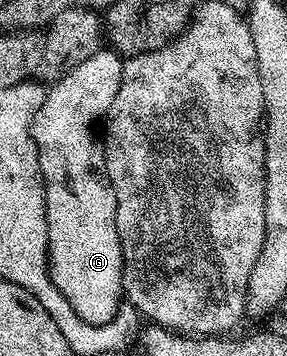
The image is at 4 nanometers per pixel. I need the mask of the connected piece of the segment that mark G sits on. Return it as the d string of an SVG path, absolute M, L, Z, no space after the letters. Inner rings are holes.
M100 49L93 53L76 68L70 69L59 80L52 82L46 88L47 96L41 105L41 109L37 109L35 120L31 126L31 136L37 145L37 153L39 154L39 164L41 165L41 173L43 174L43 188L45 189L45 217L47 218L47 232L49 233L49 245L47 246L47 265L51 272L51 280L61 294L65 297L65 301L69 301L69 305L73 305L73 313L77 313L77 317L81 317L81 321L89 321L95 327L100 327L103 323L111 322L112 317L119 311L120 303L124 302L123 293L123 254L121 253L121 241L117 233L117 221L115 214L117 213L117 201L115 194L111 188L111 183L107 180L107 166L103 160L103 148L100 140L97 138L97 127L95 131L95 122L102 120L106 116L107 110L113 105L113 97L117 97L117 89L121 89L121 77L123 76L123 65L125 59L117 51L110 49Z

